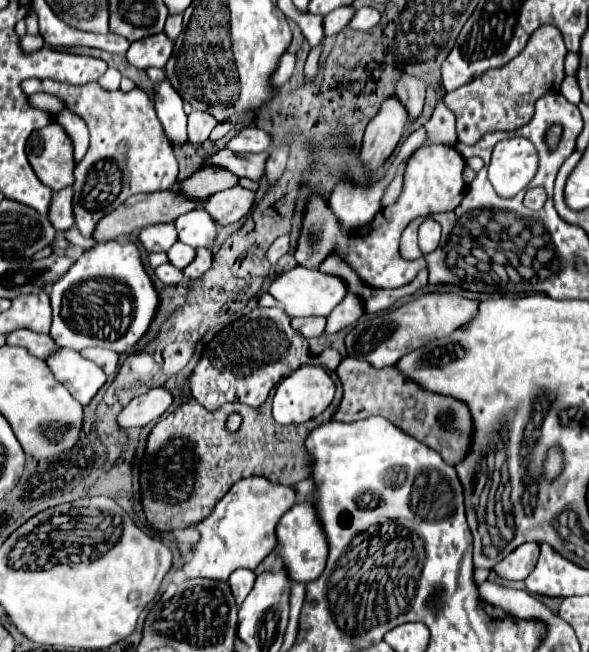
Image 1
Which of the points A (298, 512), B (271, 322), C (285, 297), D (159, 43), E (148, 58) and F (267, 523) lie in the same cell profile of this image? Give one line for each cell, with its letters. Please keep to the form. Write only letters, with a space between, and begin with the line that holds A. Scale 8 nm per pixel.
A
B
C
D E
F

